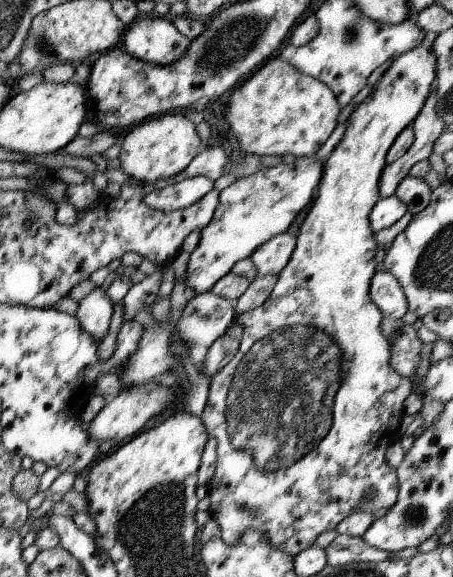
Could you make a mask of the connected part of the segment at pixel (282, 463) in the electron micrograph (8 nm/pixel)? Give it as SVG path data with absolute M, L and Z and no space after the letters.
M422 44L412 47L410 51L398 55L392 60L390 67L382 73L382 77L376 81L372 91L356 105L345 124L342 139L333 147L332 153L322 162L322 173L320 181L316 187L316 197L312 199L312 205L306 213L300 227L298 236L295 237L295 246L288 258L288 263L284 269L277 273L274 287L262 305L258 305L250 311L244 311L238 315L236 323L242 327L242 337L234 357L209 379L208 395L202 413L199 415L200 421L206 430L207 435L214 437L216 441L216 461L213 471L213 478L207 483L207 495L210 500L208 507L209 515L219 527L222 541L228 545L238 543L240 535L246 529L262 529L268 543L286 553L294 556L303 549L310 547L322 531L335 529L336 524L348 517L350 513L357 511L374 512L378 509L388 509L396 501L396 474L395 469L386 464L386 447L392 443L400 441L401 435L398 434L398 425L402 411L402 401L412 391L412 383L405 377L400 377L390 367L390 343L384 339L380 333L380 321L383 320L381 311L370 301L369 285L372 275L376 272L375 241L372 238L372 231L369 225L368 214L374 203L379 200L378 179L381 178L382 168L385 166L385 155L394 138L404 129L411 125L416 119L422 105L426 103L426 97L430 95L435 81L435 55L430 47Z

